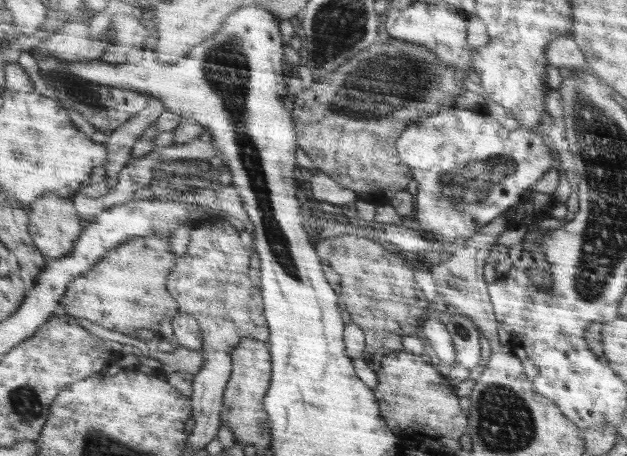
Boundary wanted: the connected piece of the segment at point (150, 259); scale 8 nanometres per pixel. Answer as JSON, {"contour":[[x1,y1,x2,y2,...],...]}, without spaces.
{"contour":[[135,236,124,241,122,244,119,244,117,247,109,249,97,263,91,266,91,269,89,269,88,272,81,274,81,276,77,276,77,278,73,278,73,280,67,284,67,291,65,292,63,300,65,314,75,318,87,319,88,322,97,324,107,330,119,332,134,338,136,338,136,331,143,330,152,331,155,336,161,336,158,331,161,320,169,317,173,320,179,315,179,307,177,306,177,303,175,303,175,298,172,297,167,288,168,275,169,273,172,273,172,270,176,267,178,261,178,259,175,259,176,256,171,253,171,245,169,245,169,242,171,242,169,241,169,236]]}

